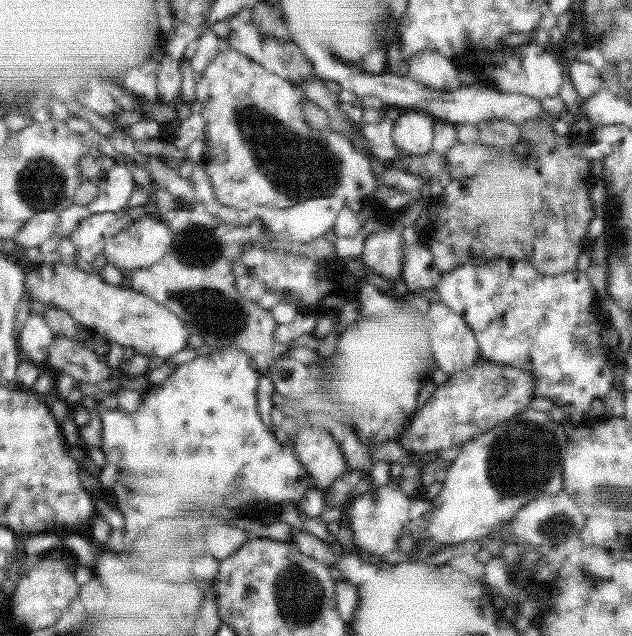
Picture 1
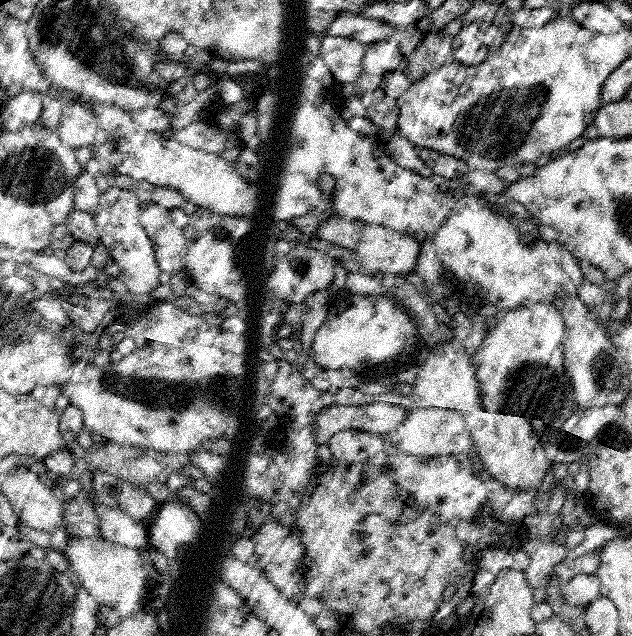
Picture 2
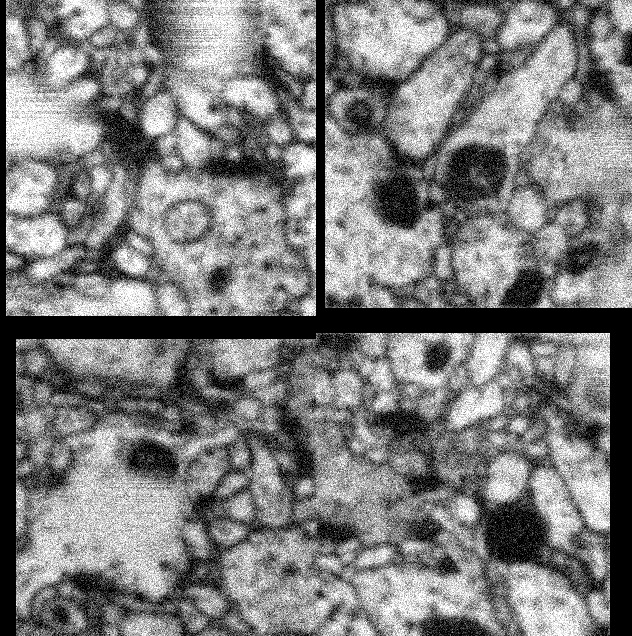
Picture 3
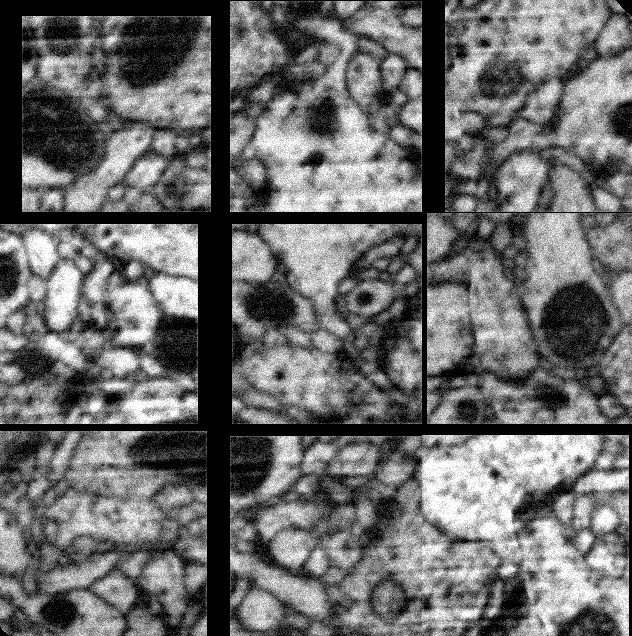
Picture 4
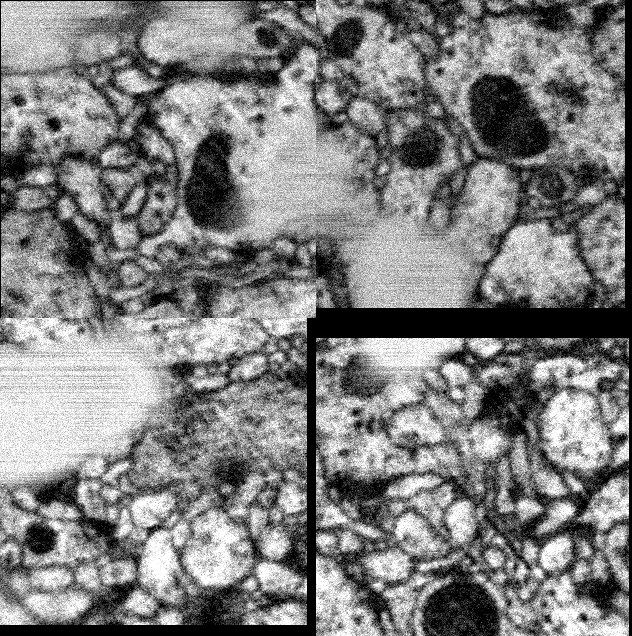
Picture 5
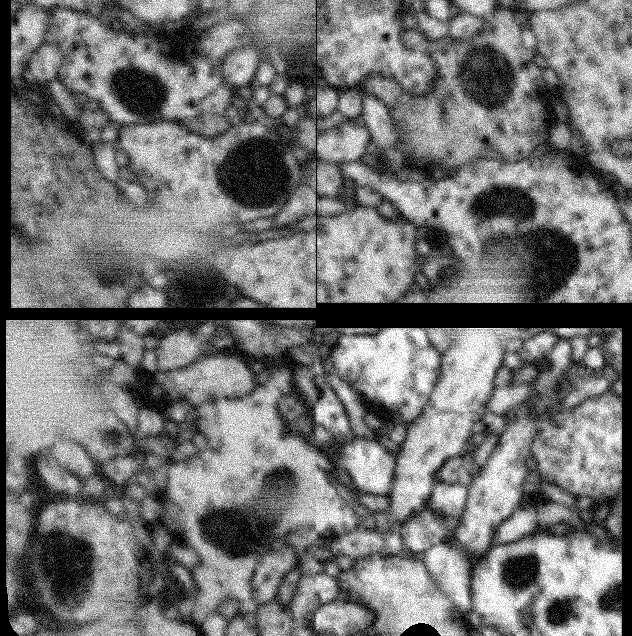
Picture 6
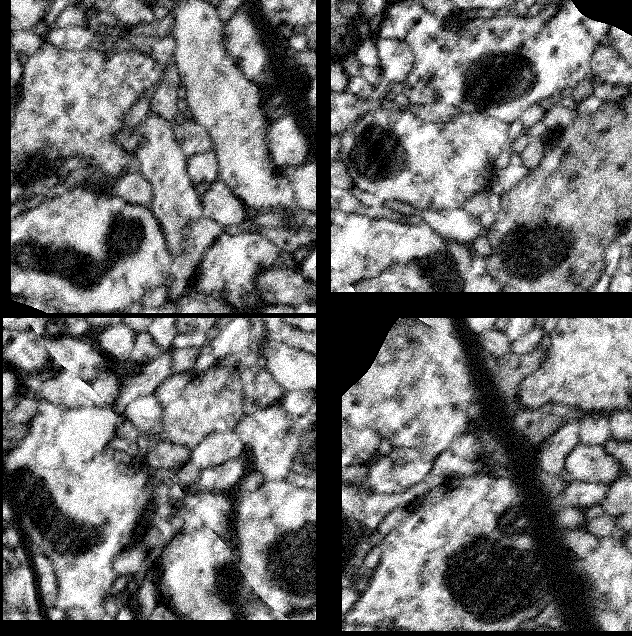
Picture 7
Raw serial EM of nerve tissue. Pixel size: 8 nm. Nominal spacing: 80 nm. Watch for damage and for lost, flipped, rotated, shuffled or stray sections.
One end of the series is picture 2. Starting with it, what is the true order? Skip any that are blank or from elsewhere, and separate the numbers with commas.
2, 1, 4, 3, 5, 6, 7

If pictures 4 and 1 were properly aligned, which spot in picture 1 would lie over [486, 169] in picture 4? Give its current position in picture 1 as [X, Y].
[341, 513]

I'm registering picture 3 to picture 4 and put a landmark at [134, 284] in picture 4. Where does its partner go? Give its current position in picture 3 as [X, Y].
[525, 458]

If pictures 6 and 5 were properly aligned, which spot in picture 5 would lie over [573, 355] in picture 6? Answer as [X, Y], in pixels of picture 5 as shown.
[425, 126]

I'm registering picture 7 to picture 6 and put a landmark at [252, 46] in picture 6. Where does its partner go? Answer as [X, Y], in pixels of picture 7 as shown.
[383, 30]

